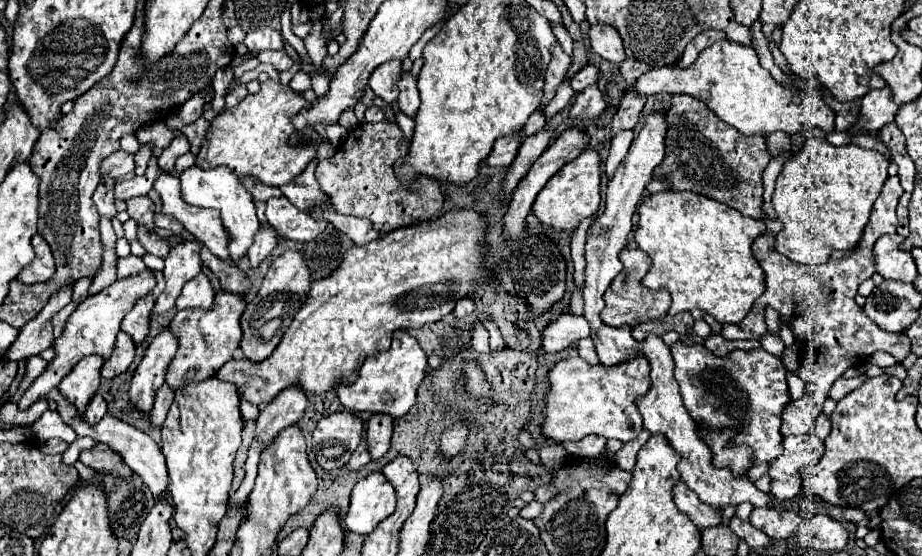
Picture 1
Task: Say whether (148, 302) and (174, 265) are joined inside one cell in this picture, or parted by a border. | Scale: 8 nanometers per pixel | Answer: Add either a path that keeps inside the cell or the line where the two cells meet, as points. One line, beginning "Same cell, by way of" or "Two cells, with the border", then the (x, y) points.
Two cells, with the border (150, 317), (155, 307), (157, 296), (166, 288), (166, 280), (162, 272)

